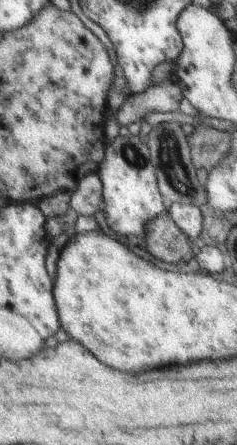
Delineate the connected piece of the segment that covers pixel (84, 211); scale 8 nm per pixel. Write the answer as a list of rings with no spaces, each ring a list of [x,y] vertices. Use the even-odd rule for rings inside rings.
[[[96,172],[81,181],[81,185],[72,197],[72,207],[84,216],[93,216],[102,210],[102,205],[105,205],[103,181]]]

